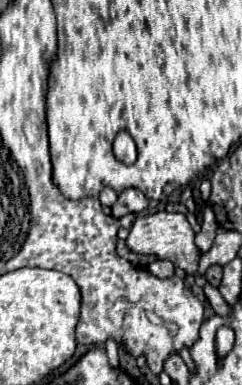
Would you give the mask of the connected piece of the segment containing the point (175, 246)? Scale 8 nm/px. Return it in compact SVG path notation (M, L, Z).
M158 211L154 215L144 215L136 217L130 229L130 235L126 239L128 247L136 253L144 255L156 255L160 259L172 261L176 267L184 269L188 275L194 275L198 271L198 259L200 259L200 249L194 243L194 231L186 219L184 213L168 213L168 211Z

